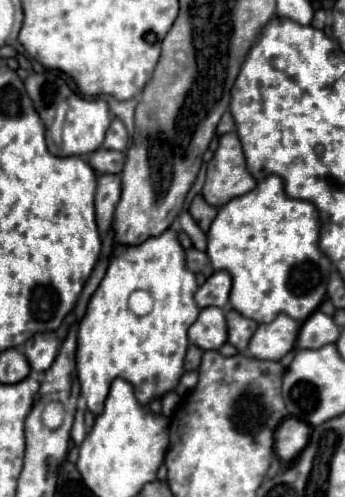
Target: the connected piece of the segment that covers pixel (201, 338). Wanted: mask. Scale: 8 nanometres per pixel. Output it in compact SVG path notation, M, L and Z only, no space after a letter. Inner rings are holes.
M219 307L201 309L197 321L189 329L189 341L203 351L217 351L227 341L223 311Z

